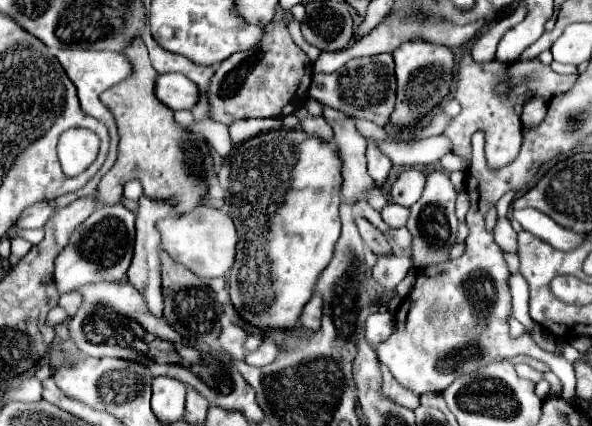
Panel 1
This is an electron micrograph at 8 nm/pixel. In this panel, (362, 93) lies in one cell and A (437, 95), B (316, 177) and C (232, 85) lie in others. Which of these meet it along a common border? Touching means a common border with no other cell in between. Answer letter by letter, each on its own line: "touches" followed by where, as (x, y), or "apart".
A: touches (395, 99)
B: apart
C: touches (309, 85)

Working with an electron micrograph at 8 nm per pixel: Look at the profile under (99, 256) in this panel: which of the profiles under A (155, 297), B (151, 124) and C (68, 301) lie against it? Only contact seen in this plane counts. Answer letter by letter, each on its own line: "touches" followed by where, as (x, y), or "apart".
A: touches (133, 246)
B: touches (109, 204)
C: touches (69, 291)

